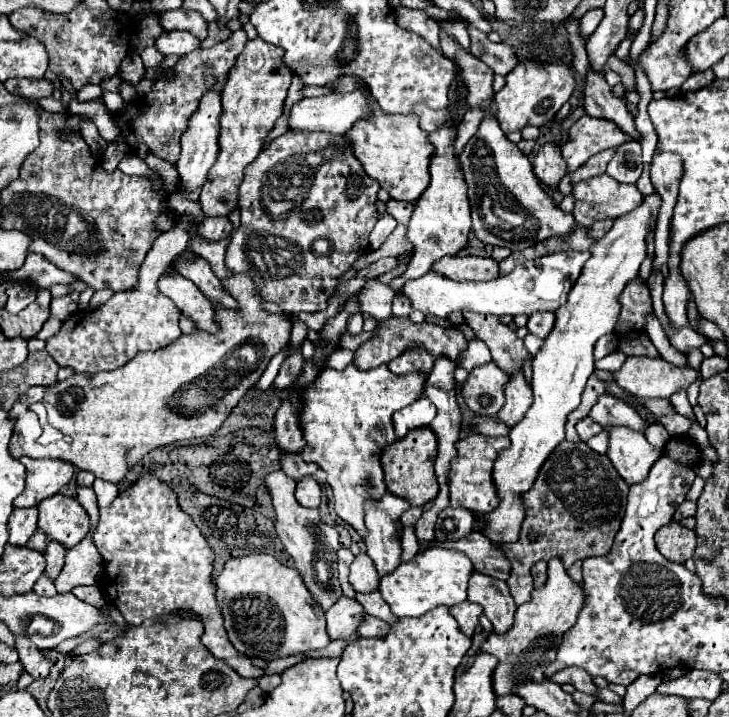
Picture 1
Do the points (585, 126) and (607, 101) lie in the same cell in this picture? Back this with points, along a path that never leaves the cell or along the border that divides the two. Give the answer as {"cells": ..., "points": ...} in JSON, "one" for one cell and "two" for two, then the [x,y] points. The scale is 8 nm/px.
{"cells":"two","points":[[586,114],[590,115],[590,117],[597,117],[598,119],[615,123],[615,126],[618,126],[622,133],[629,135],[631,140]]}

